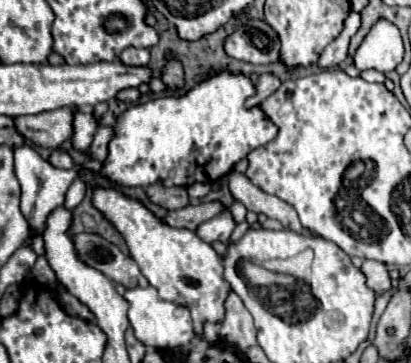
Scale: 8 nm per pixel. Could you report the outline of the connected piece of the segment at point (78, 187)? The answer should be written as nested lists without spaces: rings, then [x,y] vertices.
[[[76,179],[76,181],[70,185],[70,189],[66,191],[66,197],[64,197],[64,207],[66,207],[66,209],[74,209],[74,207],[82,201],[84,191],[86,191],[86,185],[84,185],[82,181],[78,181],[78,179]]]

